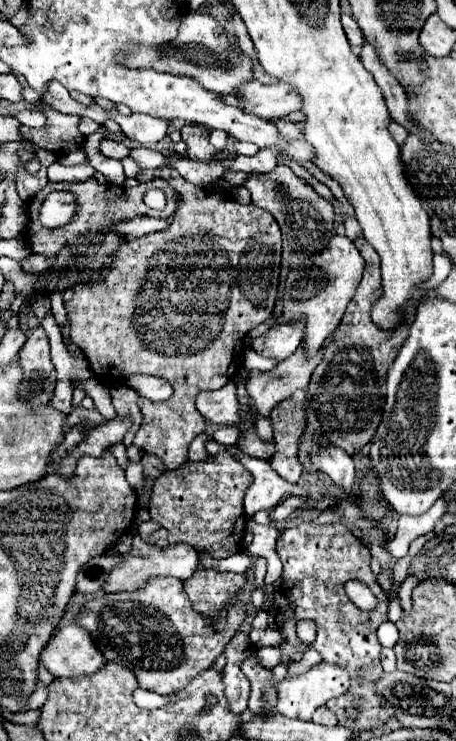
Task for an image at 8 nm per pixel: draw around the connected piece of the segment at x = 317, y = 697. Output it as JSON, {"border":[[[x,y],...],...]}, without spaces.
{"border":[[[319,663],[315,665],[311,671],[307,671],[305,675],[297,677],[297,679],[283,679],[277,687],[277,711],[281,711],[281,715],[287,717],[295,717],[301,721],[311,721],[311,715],[315,713],[317,707],[325,705],[327,699],[343,695],[349,689],[349,675],[345,669],[337,667],[337,665],[329,665],[329,663]]]}

